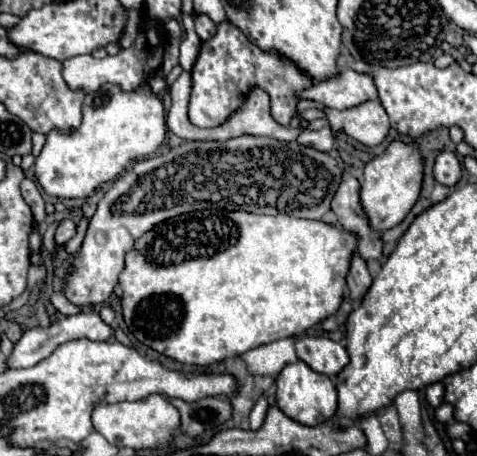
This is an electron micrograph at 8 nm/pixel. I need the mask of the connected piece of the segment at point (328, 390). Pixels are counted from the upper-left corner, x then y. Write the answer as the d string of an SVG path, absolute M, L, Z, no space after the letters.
M303 361L285 365L285 369L277 377L277 407L291 417L293 421L299 421L301 425L321 425L323 419L333 419L337 413L337 389L333 381L327 375L315 373L309 369Z

